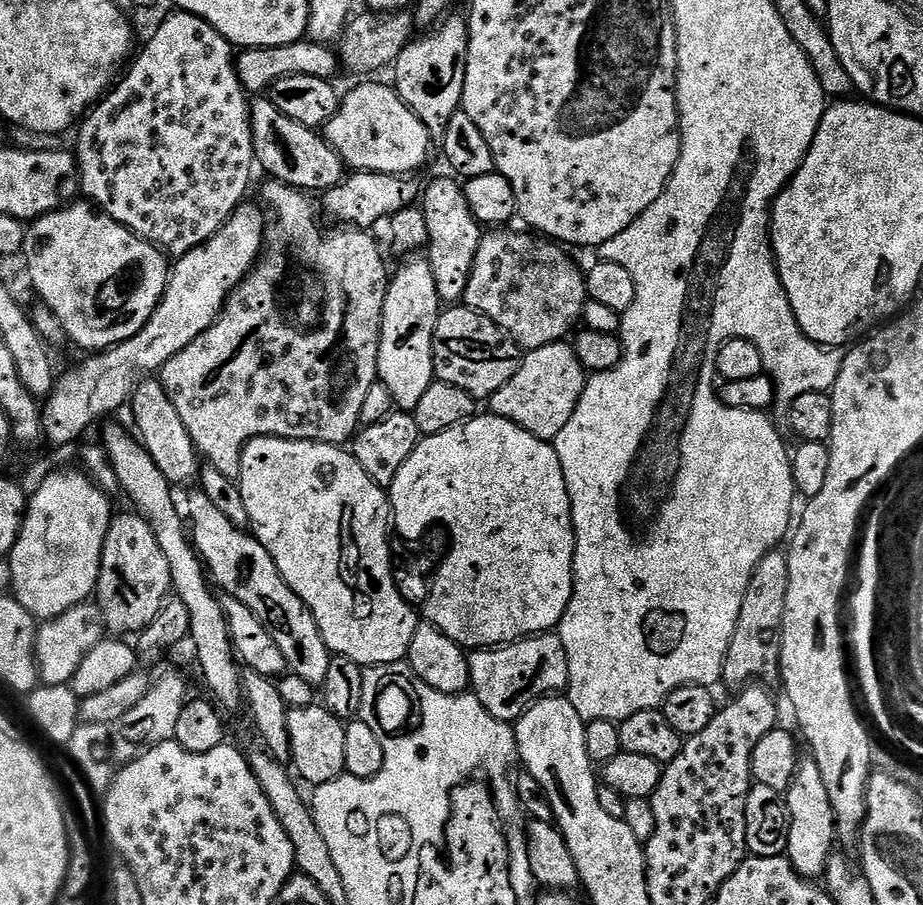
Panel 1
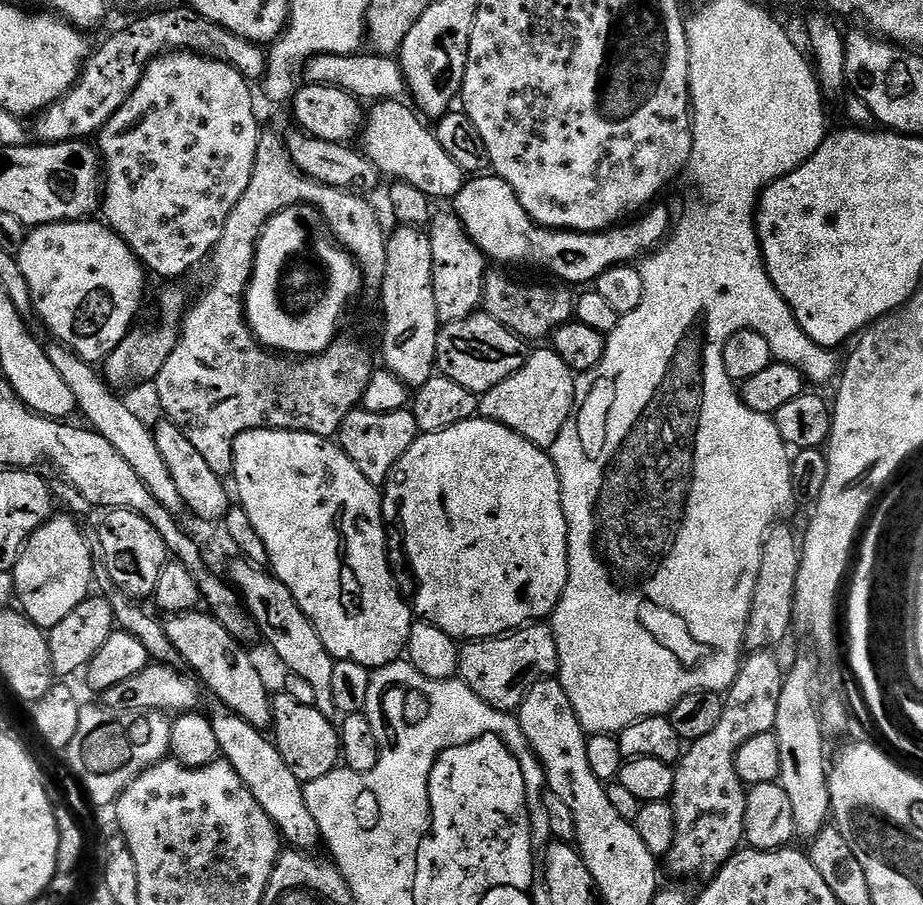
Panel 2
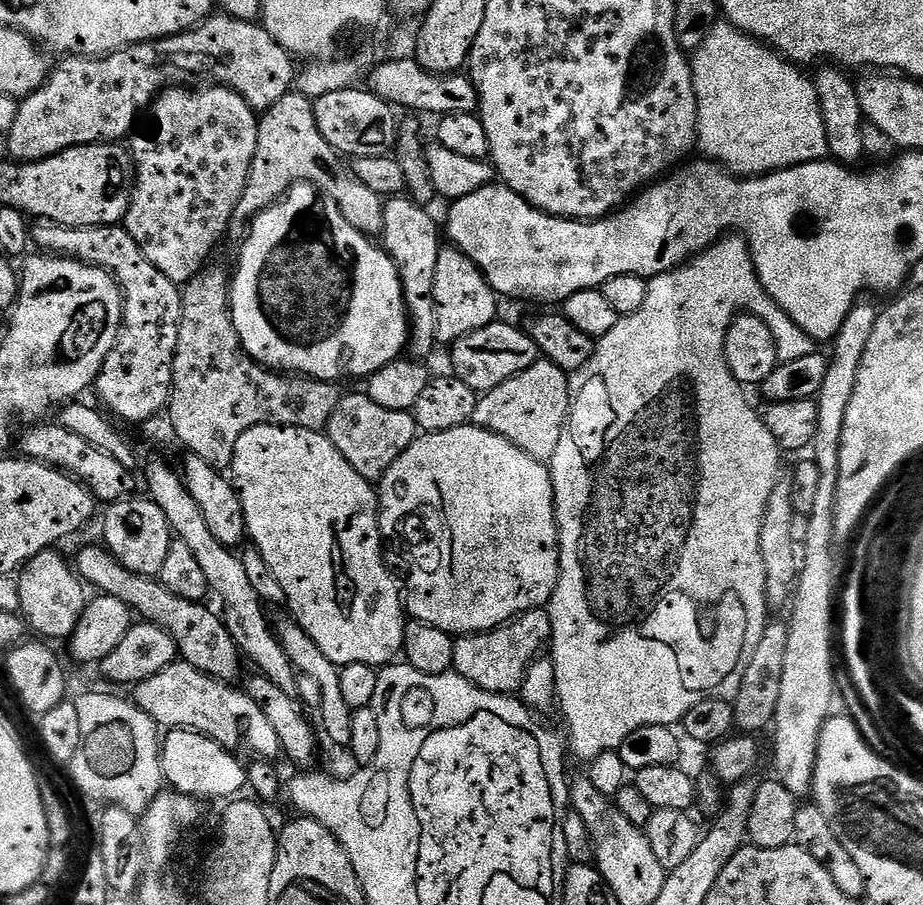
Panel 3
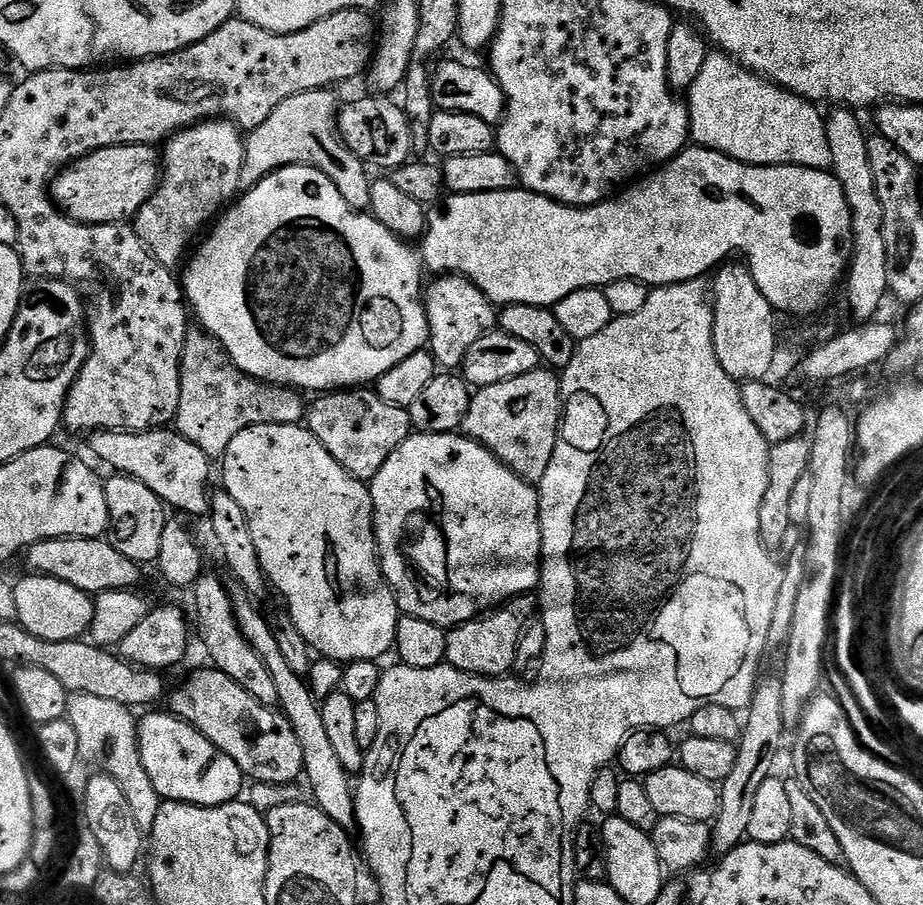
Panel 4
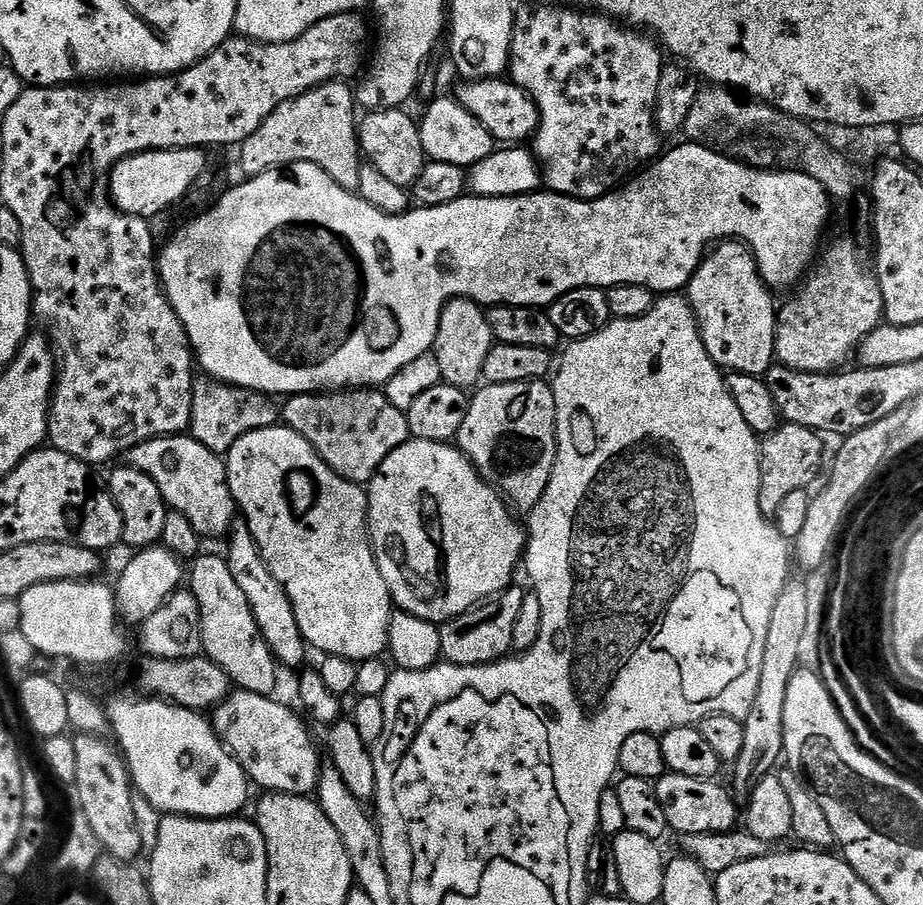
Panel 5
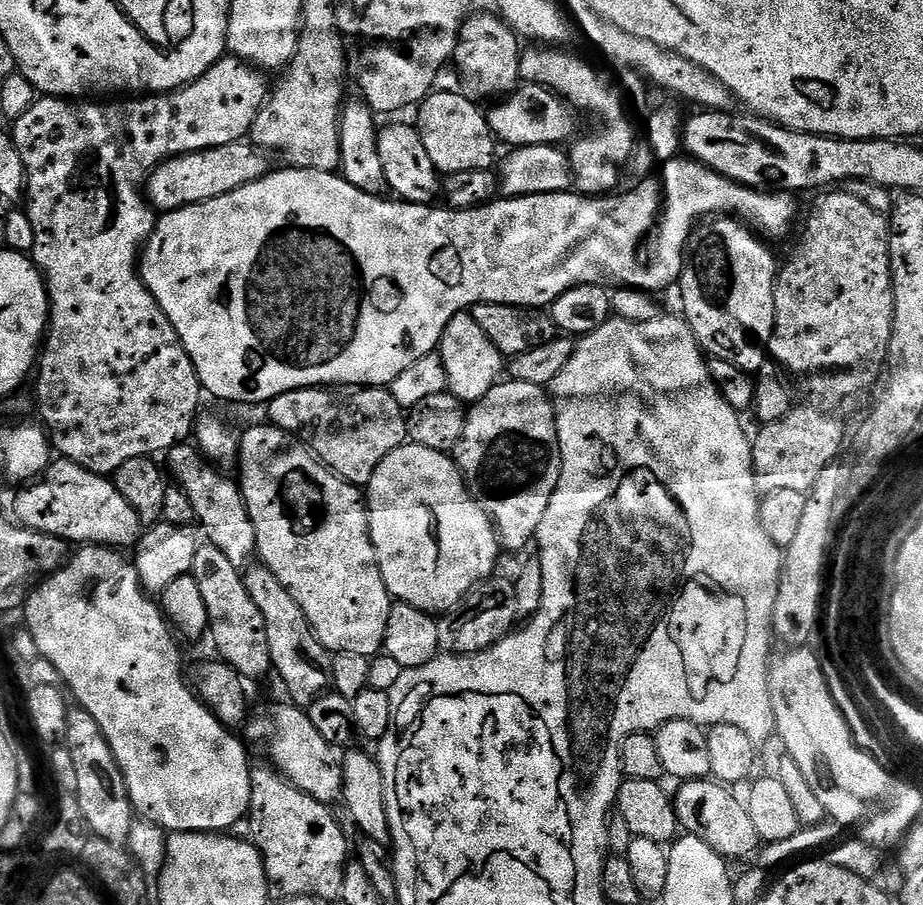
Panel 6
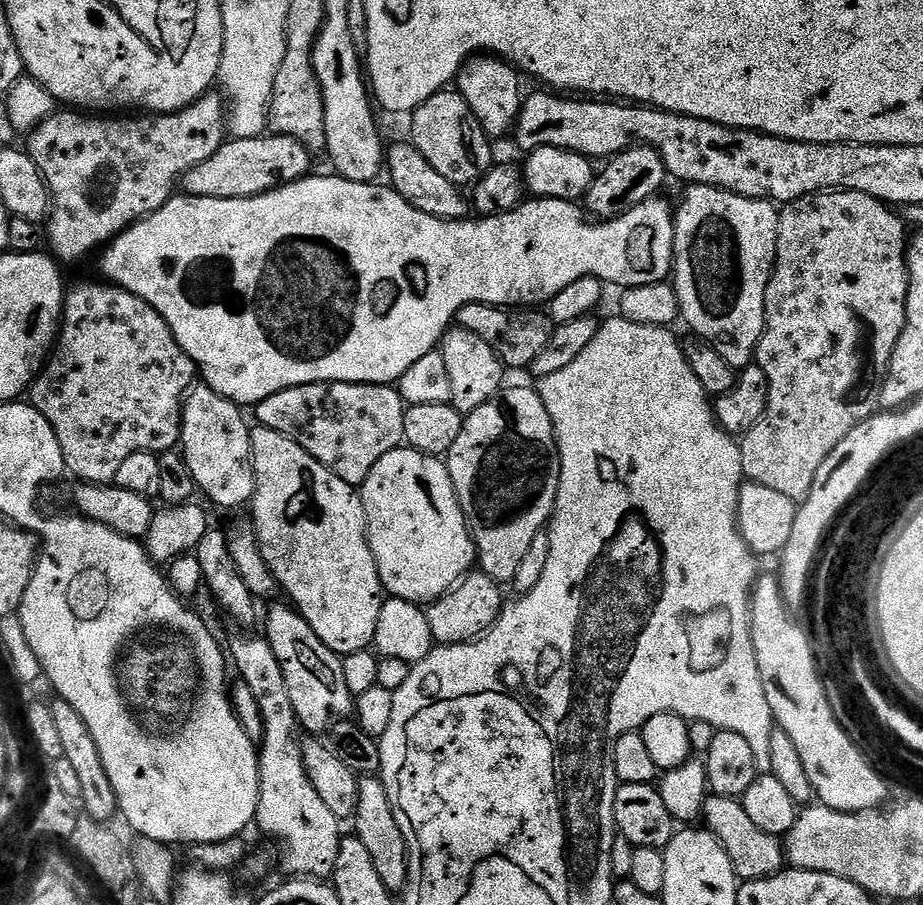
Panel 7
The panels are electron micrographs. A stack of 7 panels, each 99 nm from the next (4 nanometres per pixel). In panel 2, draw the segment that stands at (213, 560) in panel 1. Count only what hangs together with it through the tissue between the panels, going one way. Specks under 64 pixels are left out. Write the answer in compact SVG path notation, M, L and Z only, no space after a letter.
M243 558L236 561L228 568L227 579L232 588L238 593L248 615L256 624L259 635L270 647L276 651L276 656L288 667L287 671L293 676L304 679L314 689L314 702L316 709L330 717L337 715L334 706L334 666L336 661L322 646L322 638L318 638L318 630L302 614L302 606L294 602L294 594L286 590L281 580L277 580L271 571L255 568Z

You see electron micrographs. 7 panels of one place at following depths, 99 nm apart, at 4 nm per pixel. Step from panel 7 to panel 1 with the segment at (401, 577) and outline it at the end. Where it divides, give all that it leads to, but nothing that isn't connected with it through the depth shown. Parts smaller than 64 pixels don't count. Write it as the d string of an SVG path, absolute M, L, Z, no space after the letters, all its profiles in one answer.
M477 414L472 419L462 422L458 426L454 426L450 430L442 430L442 434L434 434L433 436L425 436L421 439L420 444L414 450L414 454L410 454L410 458L406 458L405 464L402 465L402 470L398 470L398 478L394 478L390 489L390 520L394 525L394 532L401 536L404 540L412 540L416 542L421 539L420 536L427 530L431 524L445 524L452 531L452 540L450 539L450 547L448 555L444 557L440 567L436 570L436 575L430 581L427 596L423 597L422 605L424 604L424 612L422 608L422 616L429 624L433 624L438 630L442 630L442 634L446 634L446 638L450 638L459 644L465 650L475 650L478 648L498 648L506 644L513 644L515 640L523 640L525 636L535 636L542 632L551 632L559 629L560 619L562 614L566 614L566 606L572 597L572 567L574 566L574 550L576 549L576 531L572 525L572 507L570 506L570 494L566 490L566 478L562 474L562 462L558 462L558 454L555 447L549 441L539 440L534 434L530 434L526 430L522 430L522 426L518 426L514 422L510 422L501 416L491 414Z

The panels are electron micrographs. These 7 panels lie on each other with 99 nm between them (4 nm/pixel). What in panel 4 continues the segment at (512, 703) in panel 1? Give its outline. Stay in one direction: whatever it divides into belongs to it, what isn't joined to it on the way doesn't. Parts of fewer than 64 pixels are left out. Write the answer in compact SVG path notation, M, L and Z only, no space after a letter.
M535 595L516 596L507 604L477 619L460 624L456 628L447 629L446 663L448 667L457 668L471 676L507 677L516 666L518 642L522 638L524 629L528 627L537 612L538 600Z

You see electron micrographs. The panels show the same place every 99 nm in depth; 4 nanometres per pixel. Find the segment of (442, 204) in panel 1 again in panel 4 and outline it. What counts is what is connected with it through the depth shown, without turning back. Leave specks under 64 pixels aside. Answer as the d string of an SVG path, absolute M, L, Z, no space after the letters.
M440 274L433 280L436 281L433 284L431 281L424 293L424 309L428 319L427 347L441 369L456 370L463 365L474 342L497 327L498 308L486 293L478 290L478 286L464 276Z

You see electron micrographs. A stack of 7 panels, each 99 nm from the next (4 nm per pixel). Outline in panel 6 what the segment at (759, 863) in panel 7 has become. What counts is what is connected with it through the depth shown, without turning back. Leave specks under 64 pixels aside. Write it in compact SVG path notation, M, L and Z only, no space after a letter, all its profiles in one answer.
M711 778L685 780L674 792L676 823L687 835L702 838L718 855L735 862L739 856L748 856L757 851L758 837L754 822L750 822L747 803L735 796L729 785Z

